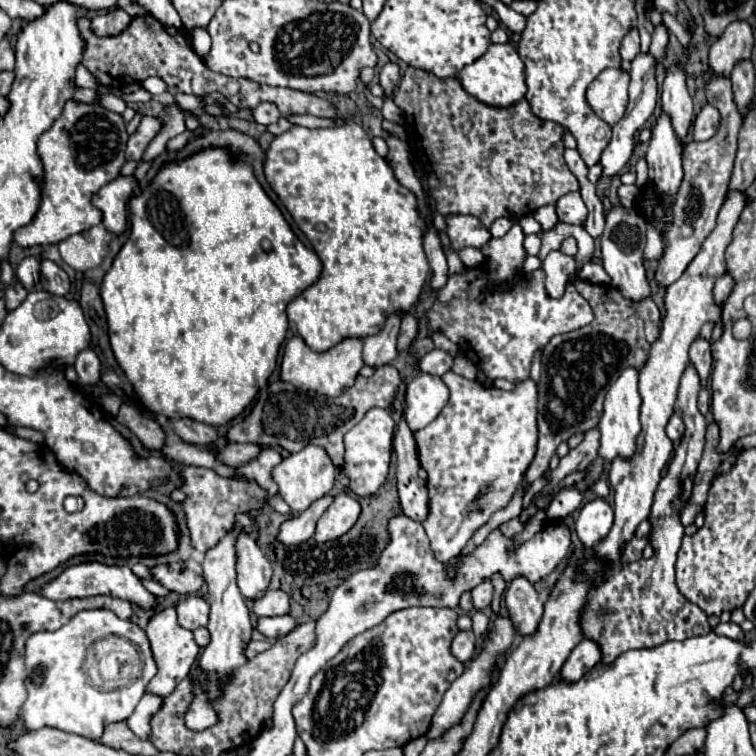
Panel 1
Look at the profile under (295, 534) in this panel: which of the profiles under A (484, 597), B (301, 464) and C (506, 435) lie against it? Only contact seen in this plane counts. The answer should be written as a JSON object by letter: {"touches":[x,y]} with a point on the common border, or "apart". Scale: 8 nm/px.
{"A":"apart","B":{"touches":[310,504]},"C":"apart"}

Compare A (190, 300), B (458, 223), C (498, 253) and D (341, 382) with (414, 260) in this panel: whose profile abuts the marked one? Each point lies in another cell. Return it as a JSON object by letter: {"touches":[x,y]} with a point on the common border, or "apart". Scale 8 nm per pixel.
{"A":{"touches":[307,286]},"B":"apart","C":"apart","D":{"touches":[325,350]}}

